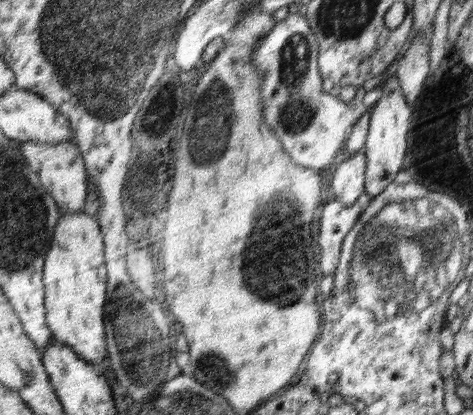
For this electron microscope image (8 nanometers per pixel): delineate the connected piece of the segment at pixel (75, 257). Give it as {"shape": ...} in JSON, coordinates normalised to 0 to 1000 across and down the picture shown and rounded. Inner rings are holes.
{"shape":[[[180,508],[129,516],[114,552],[112,588],[97,610],[95,749],[114,822],[152,836],[167,863],[197,882],[216,875],[220,824],[224,646],[222,586],[214,545],[199,518]]]}

